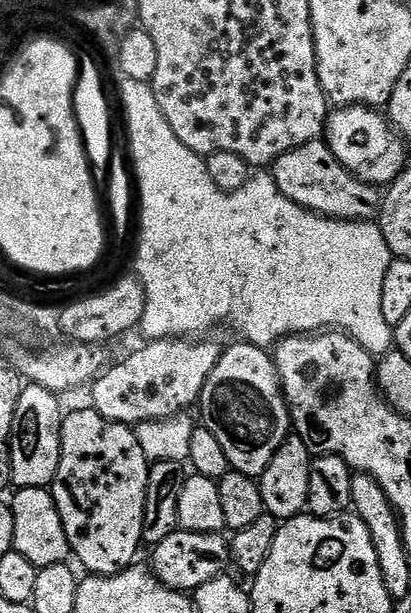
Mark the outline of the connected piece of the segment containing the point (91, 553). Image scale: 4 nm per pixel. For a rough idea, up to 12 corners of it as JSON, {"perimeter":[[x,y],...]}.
{"perimeter":[[93,406],[62,418],[52,485],[73,559],[115,576],[143,547],[146,460]]}

